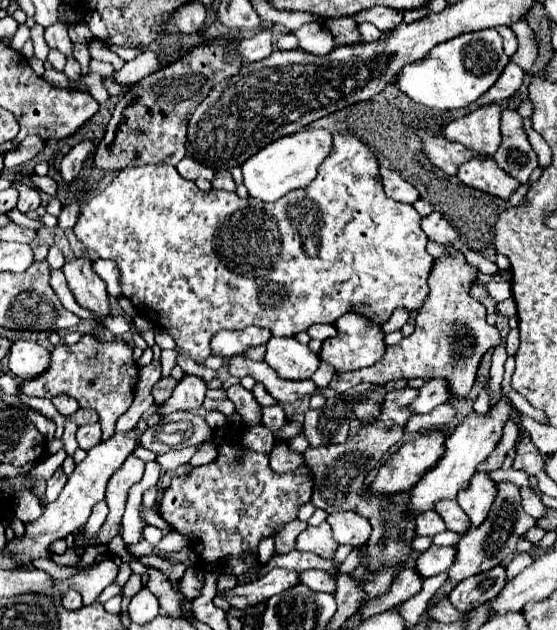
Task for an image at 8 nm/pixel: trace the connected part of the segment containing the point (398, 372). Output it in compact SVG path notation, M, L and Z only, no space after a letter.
M453 246L445 248L447 256L437 258L429 274L429 296L415 318L415 332L403 338L399 344L387 346L381 362L373 364L371 368L335 374L329 384L331 390L345 392L361 382L387 384L399 378L423 378L425 382L443 378L449 384L449 394L453 400L461 400L471 392L483 354L501 342L501 334L495 326L487 324L485 306L469 296L479 270L469 264L467 258Z

